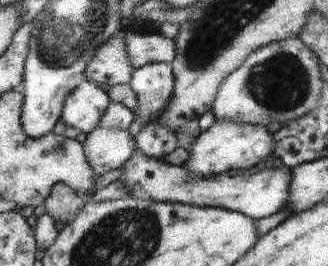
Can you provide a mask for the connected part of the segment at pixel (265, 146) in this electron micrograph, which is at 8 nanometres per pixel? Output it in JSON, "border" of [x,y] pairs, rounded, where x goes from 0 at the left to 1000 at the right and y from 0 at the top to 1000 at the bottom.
{"border":[[[665,455],[613,496],[591,545],[573,564],[579,598],[561,613],[601,662],[695,654],[707,635],[762,635],[780,613],[799,613],[838,583],[838,523],[811,474],[741,466],[716,455]]]}

